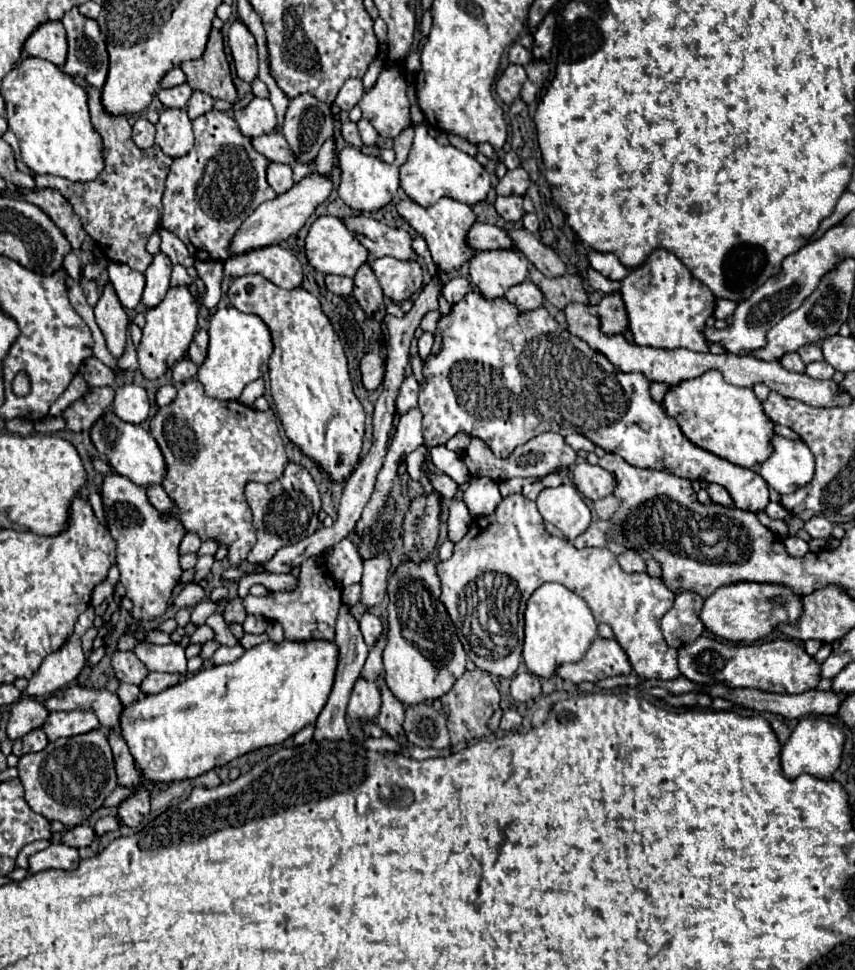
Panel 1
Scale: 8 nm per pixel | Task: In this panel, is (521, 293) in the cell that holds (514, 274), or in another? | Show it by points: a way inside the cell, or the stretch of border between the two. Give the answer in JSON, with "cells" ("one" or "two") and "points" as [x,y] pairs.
{"cells":"two","points":[[505,297],[506,292],[508,292],[508,290],[512,288],[512,286],[516,286],[516,284],[522,284],[522,282],[525,282],[529,279]]}

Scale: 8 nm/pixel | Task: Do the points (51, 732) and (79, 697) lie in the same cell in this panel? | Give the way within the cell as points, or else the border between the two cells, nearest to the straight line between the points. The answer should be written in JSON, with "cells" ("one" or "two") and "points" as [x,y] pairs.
{"cells":"two","points":[[51,713],[55,711],[72,710],[90,711],[97,716],[97,719],[100,721],[101,727]]}

